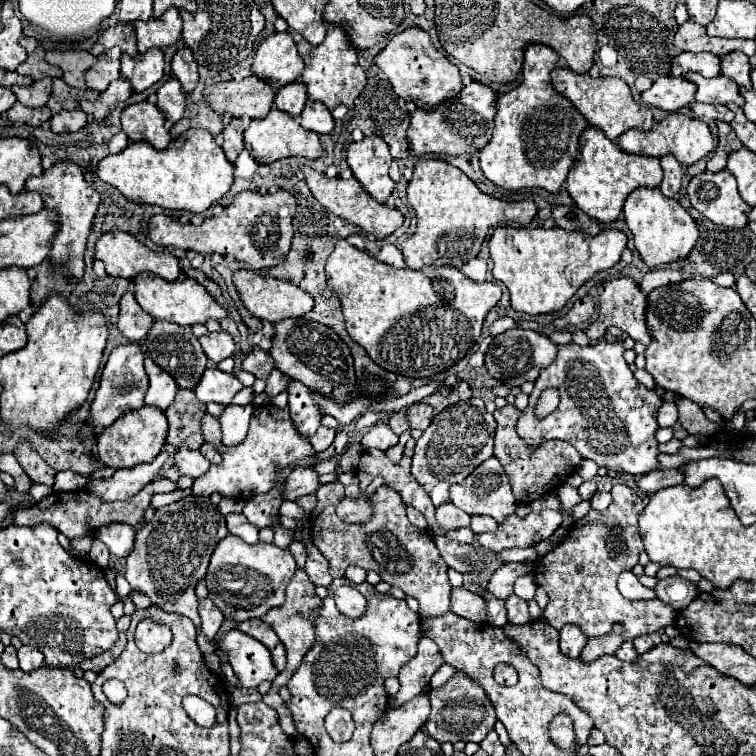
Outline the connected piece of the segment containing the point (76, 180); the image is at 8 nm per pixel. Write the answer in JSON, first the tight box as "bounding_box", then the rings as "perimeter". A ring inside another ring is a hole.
{"bounding_box":[26,161,100,279],"perimeter":[[[72,161],[54,163],[42,175],[30,177],[26,181],[26,189],[28,191],[38,191],[44,199],[44,205],[62,215],[62,225],[60,225],[60,231],[54,237],[52,253],[50,253],[50,259],[54,263],[54,271],[60,273],[60,275],[72,275],[72,277],[80,279],[84,275],[86,239],[90,235],[92,219],[94,219],[98,203],[100,203],[100,193],[86,183],[80,167]]]}

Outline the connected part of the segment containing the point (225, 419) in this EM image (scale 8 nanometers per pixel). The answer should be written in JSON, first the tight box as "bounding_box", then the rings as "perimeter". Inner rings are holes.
{"bounding_box":[220,405,254,445],"perimeter":[[[228,405],[220,415],[224,445],[236,445],[246,437],[248,421],[254,413],[254,405]]]}

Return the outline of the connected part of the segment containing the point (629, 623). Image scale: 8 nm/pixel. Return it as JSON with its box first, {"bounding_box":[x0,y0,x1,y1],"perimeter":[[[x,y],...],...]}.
{"bounding_box":[534,483,676,641],"perimeter":[[[616,483],[612,495],[614,501],[606,511],[590,509],[568,529],[566,539],[558,547],[534,561],[534,575],[538,585],[550,597],[544,619],[554,625],[554,629],[576,623],[588,637],[596,637],[608,633],[612,625],[622,625],[624,639],[632,641],[638,635],[674,625],[676,611],[660,599],[630,601],[620,595],[616,587],[618,575],[630,571],[644,551],[644,543],[638,535],[638,513],[642,513],[644,501],[636,489],[626,483]]]}

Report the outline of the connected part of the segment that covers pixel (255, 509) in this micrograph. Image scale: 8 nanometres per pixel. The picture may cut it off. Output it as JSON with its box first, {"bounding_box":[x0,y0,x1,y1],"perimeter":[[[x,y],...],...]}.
{"bounding_box":[244,491,282,527],"perimeter":[[[270,491],[268,495],[264,493],[262,497],[250,497],[246,503],[244,503],[244,515],[246,519],[256,525],[256,527],[270,527],[274,515],[278,513],[282,505],[282,495],[280,491]]]}

